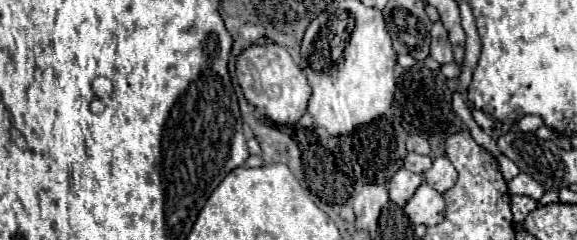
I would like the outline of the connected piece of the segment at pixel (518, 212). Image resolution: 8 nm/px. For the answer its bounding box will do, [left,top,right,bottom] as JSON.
[511,196,539,224]

